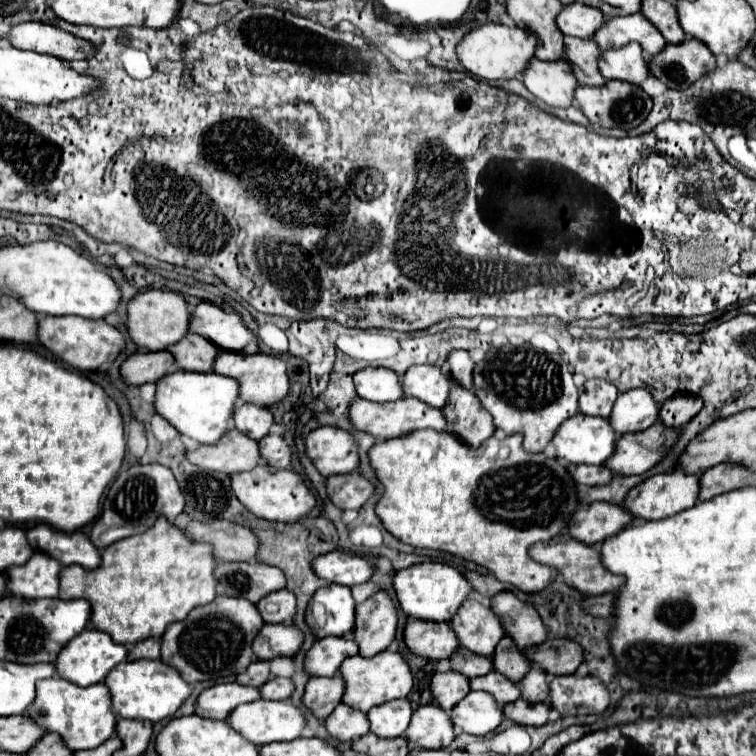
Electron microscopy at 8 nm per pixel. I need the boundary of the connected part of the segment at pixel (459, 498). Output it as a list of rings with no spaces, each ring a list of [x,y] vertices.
[[[420,429],[420,431],[414,431],[414,433],[408,433],[408,435],[402,435],[402,437],[396,437],[396,439],[388,439],[384,443],[376,443],[370,451],[368,451],[368,457],[370,457],[370,467],[374,469],[378,481],[384,485],[384,493],[380,497],[380,501],[376,503],[376,515],[380,517],[382,525],[386,527],[388,533],[392,533],[396,539],[400,539],[402,543],[406,545],[412,545],[412,547],[422,547],[422,549],[434,549],[434,551],[444,551],[444,553],[450,553],[450,555],[456,555],[456,557],[462,557],[466,561],[472,561],[480,567],[486,567],[490,573],[494,573],[494,577],[498,581],[504,581],[504,583],[510,583],[514,587],[518,587],[520,591],[524,593],[532,593],[532,591],[540,591],[544,589],[556,575],[556,569],[552,567],[546,567],[546,565],[540,565],[536,563],[534,559],[528,557],[528,547],[538,543],[538,541],[548,541],[552,539],[554,535],[558,533],[564,533],[566,531],[566,523],[568,523],[568,513],[574,511],[574,507],[578,505],[576,497],[574,497],[574,491],[578,489],[574,483],[572,483],[572,477],[568,475],[568,469],[566,465],[562,465],[558,459],[550,459],[546,457],[544,453],[528,453],[522,449],[522,435],[510,435],[510,437],[504,437],[504,439],[496,439],[496,437],[490,437],[486,439],[478,449],[474,447],[466,447],[464,443],[460,443],[460,439],[456,439],[454,435],[446,433],[446,431],[432,431],[432,429]]]

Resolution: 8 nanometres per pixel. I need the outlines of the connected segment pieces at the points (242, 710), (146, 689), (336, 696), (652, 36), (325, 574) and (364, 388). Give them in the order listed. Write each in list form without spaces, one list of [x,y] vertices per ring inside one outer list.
[[[258,699],[252,703],[242,703],[240,707],[236,707],[230,715],[228,715],[228,725],[240,733],[244,739],[248,739],[250,743],[256,745],[264,745],[264,743],[274,743],[274,741],[292,741],[296,737],[300,737],[306,719],[300,713],[300,709],[296,709],[290,699],[286,701],[266,701],[266,699]]]
[[[152,659],[124,661],[108,673],[108,677],[104,679],[104,685],[110,691],[112,711],[116,717],[142,719],[142,721],[152,721],[152,723],[170,719],[190,695],[190,687],[184,679],[180,679],[180,673],[164,665],[158,659],[156,661]]]
[[[340,675],[334,677],[310,677],[306,683],[302,705],[320,721],[324,721],[334,707],[342,701],[344,695],[344,681]]]
[[[642,13],[608,19],[606,25],[600,31],[596,31],[594,41],[600,45],[602,51],[624,47],[636,41],[640,43],[648,59],[658,55],[666,47],[666,39],[662,37],[662,33]]]
[[[330,551],[312,559],[312,571],[328,583],[340,583],[346,587],[366,583],[374,573],[374,563],[360,555],[346,551]]]
[[[366,367],[354,373],[354,387],[362,399],[368,401],[396,401],[402,399],[400,377],[392,369]]]

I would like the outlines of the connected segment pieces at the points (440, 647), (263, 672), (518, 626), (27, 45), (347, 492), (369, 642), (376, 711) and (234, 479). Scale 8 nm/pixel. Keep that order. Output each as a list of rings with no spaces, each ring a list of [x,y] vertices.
[[[408,619],[404,627],[404,643],[410,653],[428,659],[448,659],[452,649],[460,645],[456,635],[450,631],[448,623],[432,623]]]
[[[254,661],[248,665],[248,669],[244,673],[240,673],[236,677],[236,683],[246,685],[246,687],[262,687],[264,681],[268,681],[270,677],[270,669],[266,661]]]
[[[498,593],[490,599],[490,609],[500,619],[506,635],[514,639],[518,649],[540,645],[546,641],[546,627],[536,609],[518,601],[512,593]]]
[[[44,23],[14,25],[8,35],[8,41],[18,49],[48,53],[66,61],[90,59],[96,53],[96,47],[90,41],[78,39],[68,31]]]
[[[360,473],[336,475],[326,479],[326,495],[338,509],[360,509],[374,493],[370,481]]]
[[[378,591],[356,607],[354,637],[358,643],[358,653],[362,657],[372,657],[384,651],[396,633],[396,607],[388,593]]]
[[[396,699],[396,701],[388,701],[384,705],[372,707],[366,713],[368,721],[370,721],[370,731],[382,739],[394,739],[404,735],[406,727],[410,725],[410,717],[412,717],[412,707],[408,703],[408,699]]]
[[[260,463],[250,471],[230,475],[230,483],[232,483],[232,491],[236,493],[236,497],[246,509],[252,515],[268,521],[298,521],[304,519],[310,513],[310,509],[316,505],[312,491],[304,485],[300,475],[288,469],[268,467],[266,463]]]

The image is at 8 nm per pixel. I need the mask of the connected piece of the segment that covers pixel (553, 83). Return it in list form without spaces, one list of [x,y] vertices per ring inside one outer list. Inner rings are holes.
[[[534,59],[528,71],[524,71],[522,81],[532,95],[550,107],[570,107],[578,85],[568,61],[548,63]]]

